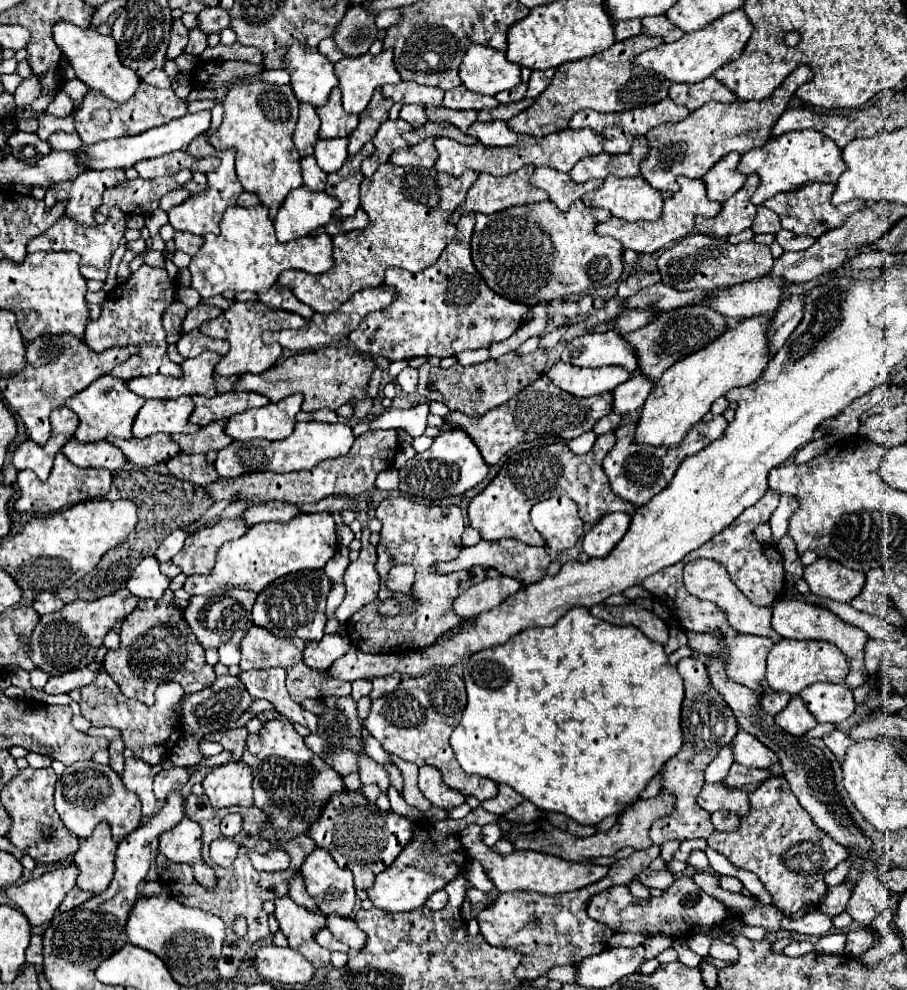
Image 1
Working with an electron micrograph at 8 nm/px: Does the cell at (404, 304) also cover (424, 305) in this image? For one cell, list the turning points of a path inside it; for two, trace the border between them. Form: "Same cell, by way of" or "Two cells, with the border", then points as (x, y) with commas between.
Same cell, by way of (415, 308)

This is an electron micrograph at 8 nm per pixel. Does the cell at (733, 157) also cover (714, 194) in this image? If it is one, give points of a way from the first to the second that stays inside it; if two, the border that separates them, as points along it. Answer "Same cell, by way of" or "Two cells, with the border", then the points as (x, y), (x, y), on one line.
Same cell, by way of (722, 173), (720, 186)

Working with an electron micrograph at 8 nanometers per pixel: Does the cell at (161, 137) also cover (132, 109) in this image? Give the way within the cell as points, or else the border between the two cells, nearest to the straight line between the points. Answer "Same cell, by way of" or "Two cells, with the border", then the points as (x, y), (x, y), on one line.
Two cells, with the border (83, 144), (93, 145), (105, 140), (136, 136), (137, 134), (148, 132), (151, 128), (161, 127), (163, 124), (181, 118), (181, 116), (188, 113)

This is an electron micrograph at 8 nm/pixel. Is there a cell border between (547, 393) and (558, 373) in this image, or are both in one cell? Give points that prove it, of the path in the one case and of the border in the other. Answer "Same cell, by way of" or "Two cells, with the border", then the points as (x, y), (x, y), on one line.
Two cells, with the border (544, 375), (548, 376), (549, 380), (557, 388), (579, 398), (588, 398), (601, 395), (603, 392), (613, 391)

